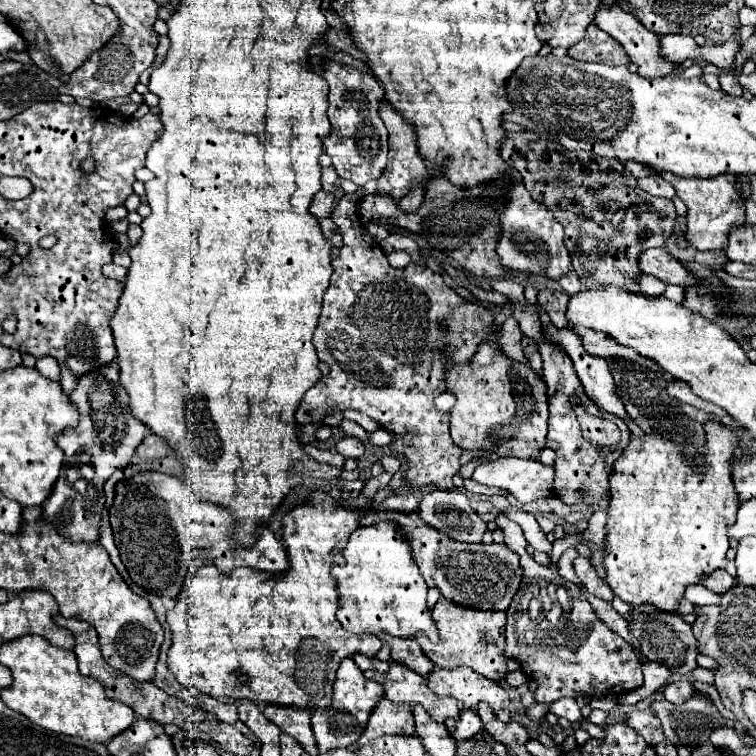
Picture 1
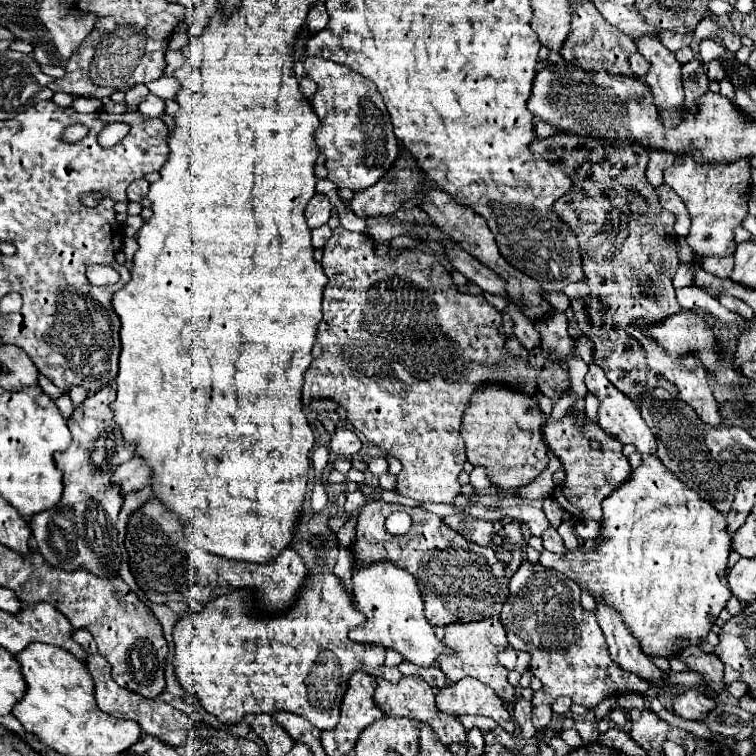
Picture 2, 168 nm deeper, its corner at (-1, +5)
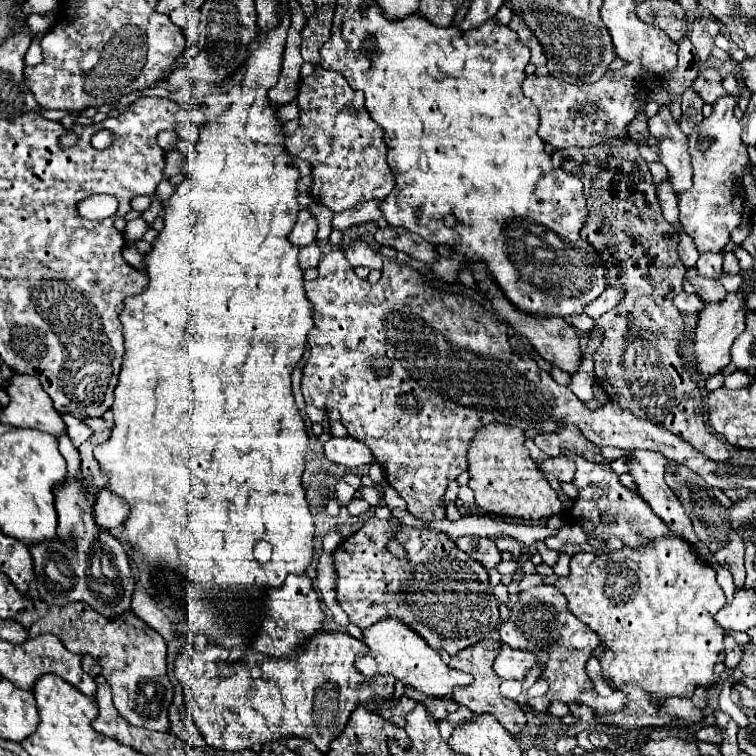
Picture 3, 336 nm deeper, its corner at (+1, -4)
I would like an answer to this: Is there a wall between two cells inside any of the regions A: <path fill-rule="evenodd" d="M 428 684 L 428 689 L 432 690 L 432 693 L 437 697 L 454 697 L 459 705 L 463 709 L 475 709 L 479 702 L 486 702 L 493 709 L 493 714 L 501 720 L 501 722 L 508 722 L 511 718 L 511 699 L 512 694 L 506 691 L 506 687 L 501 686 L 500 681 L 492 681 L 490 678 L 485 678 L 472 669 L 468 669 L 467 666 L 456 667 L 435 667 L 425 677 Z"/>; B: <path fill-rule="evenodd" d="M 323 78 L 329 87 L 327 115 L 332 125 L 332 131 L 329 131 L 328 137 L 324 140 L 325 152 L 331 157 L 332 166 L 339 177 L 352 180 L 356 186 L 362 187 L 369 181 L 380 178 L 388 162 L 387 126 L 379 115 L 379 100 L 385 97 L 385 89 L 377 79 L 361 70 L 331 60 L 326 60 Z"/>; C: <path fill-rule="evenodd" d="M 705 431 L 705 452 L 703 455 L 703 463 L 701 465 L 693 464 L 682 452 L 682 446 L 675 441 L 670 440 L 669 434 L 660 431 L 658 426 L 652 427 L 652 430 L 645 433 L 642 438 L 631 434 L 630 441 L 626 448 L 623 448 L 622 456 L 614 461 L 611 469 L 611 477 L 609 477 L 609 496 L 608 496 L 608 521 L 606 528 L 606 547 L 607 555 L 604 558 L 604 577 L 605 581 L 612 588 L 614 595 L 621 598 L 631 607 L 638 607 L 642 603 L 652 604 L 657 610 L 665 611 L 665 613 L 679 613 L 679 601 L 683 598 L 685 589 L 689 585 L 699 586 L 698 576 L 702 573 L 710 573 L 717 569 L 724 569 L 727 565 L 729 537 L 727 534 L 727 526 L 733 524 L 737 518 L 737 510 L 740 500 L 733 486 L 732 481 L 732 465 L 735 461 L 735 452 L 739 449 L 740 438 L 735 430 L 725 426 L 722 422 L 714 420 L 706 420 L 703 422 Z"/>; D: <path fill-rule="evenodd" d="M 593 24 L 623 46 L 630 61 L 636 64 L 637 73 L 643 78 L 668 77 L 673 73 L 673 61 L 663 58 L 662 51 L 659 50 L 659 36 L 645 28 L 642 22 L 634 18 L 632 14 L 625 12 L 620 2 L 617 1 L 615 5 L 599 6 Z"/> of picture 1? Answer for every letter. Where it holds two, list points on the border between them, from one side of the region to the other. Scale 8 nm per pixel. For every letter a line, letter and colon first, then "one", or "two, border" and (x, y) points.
A: one
B: one
C: one
D: one

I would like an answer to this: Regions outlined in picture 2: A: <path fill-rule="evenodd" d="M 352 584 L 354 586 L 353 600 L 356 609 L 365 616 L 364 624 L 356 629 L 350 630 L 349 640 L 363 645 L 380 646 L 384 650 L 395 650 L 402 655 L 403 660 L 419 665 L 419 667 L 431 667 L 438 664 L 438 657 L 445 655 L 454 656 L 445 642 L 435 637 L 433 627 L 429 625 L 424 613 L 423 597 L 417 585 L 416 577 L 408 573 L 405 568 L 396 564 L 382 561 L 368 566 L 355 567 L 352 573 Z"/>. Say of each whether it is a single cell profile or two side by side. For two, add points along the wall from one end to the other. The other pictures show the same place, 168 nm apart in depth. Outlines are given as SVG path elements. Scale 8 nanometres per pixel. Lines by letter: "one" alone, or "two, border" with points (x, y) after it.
A: one

